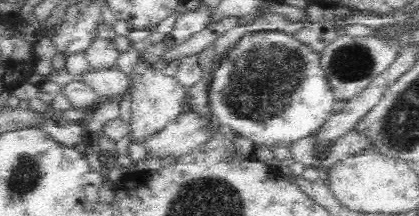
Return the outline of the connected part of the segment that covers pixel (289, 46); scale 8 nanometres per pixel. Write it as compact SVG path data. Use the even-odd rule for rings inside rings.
M257 31L242 36L221 62L209 88L213 116L226 131L251 140L255 148L273 150L277 144L291 145L307 138L329 118L335 97L319 69L319 53L309 50L283 31Z

